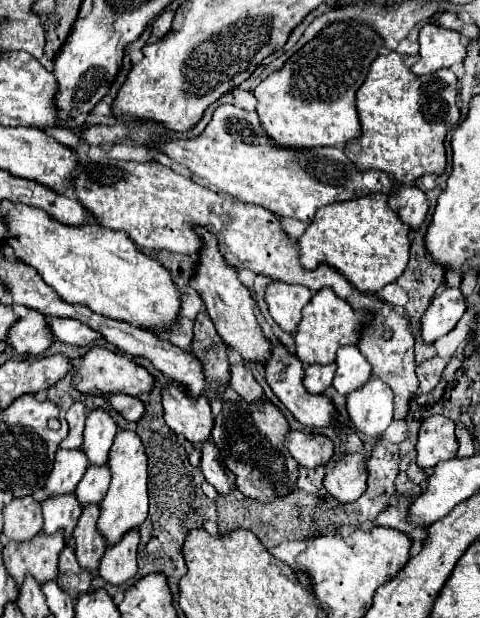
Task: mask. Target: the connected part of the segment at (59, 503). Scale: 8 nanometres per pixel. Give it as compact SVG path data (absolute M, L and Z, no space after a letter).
M60 494L60 496L50 496L48 500L42 502L44 510L44 532L52 534L56 530L64 530L66 542L72 538L72 530L82 514L82 506L76 498L76 494Z

